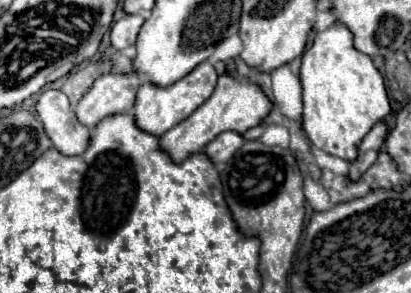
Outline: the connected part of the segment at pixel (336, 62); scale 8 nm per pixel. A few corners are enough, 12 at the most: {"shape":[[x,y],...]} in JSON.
{"shape":[[344,24],[302,54],[302,124],[352,162],[390,114],[384,78]]}

